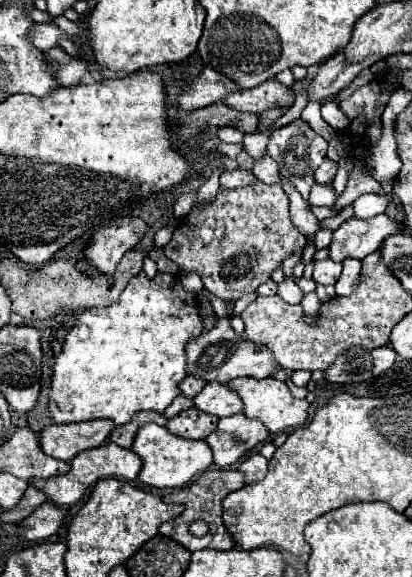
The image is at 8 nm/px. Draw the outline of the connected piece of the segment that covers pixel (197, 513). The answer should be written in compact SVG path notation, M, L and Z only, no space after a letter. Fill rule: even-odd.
M210 468L206 472L200 474L200 478L196 482L192 482L190 486L184 486L168 496L164 496L162 500L164 502L180 502L184 504L184 512L180 516L176 516L174 520L168 520L160 526L160 534L166 536L166 538L172 538L176 540L178 544L182 544L186 550L190 552L196 552L196 550L204 550L204 548L212 548L212 550L232 550L234 548L234 540L232 536L228 536L226 528L222 526L222 500L226 494L238 490L244 486L244 476L242 472L238 470L226 470L226 468ZM194 520L204 520L210 530L206 536L202 538L196 538L188 532L188 526L194 522Z

